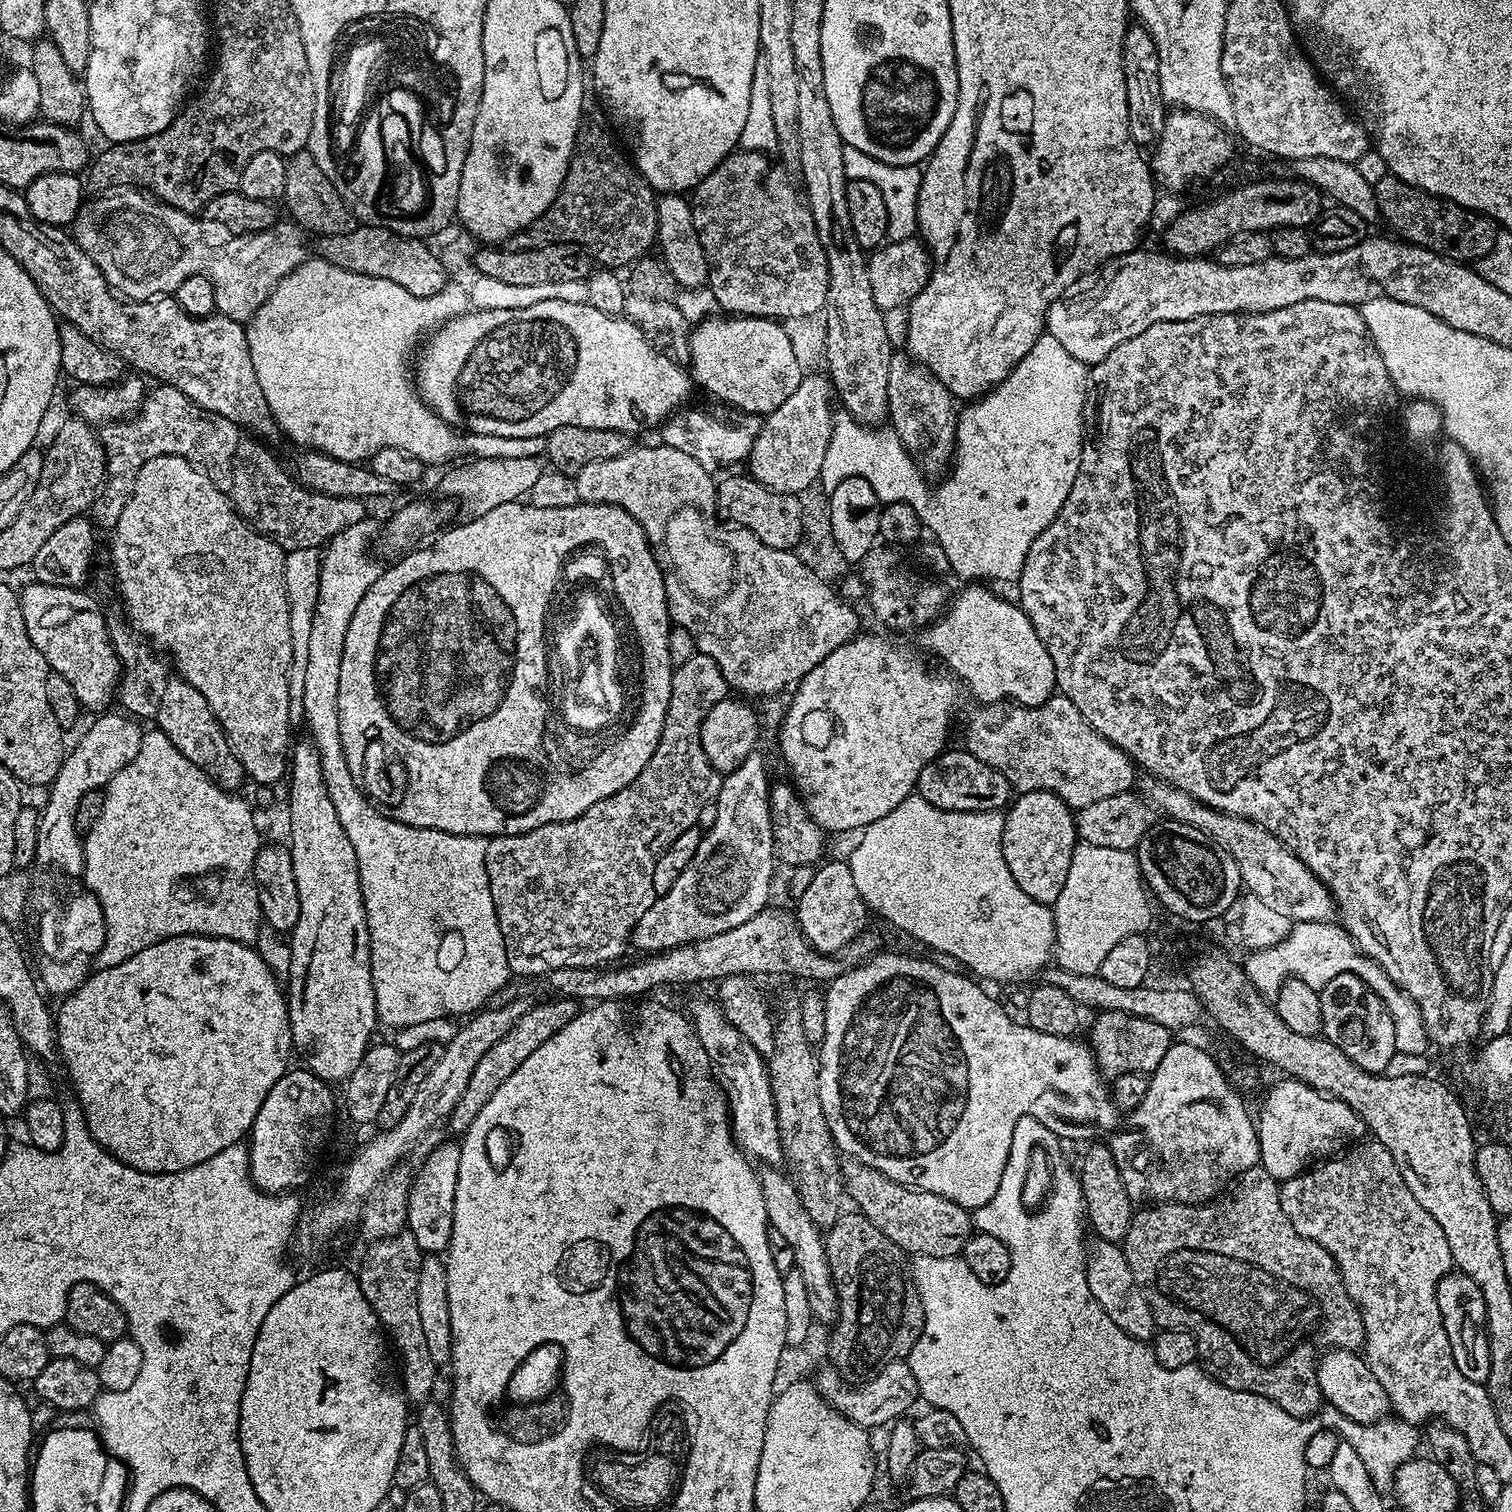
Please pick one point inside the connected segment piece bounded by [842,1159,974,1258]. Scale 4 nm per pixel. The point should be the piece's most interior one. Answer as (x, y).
(925, 1224)

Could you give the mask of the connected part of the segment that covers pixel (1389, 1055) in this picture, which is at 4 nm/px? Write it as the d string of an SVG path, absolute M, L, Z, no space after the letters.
M1349 972L1338 974L1338 978L1330 978L1330 982L1319 989L1319 994L1323 1039L1338 1046L1338 1050L1342 1050L1350 1062L1362 1066L1362 1070L1387 1073L1392 1059L1397 1059L1398 1053L1395 1048L1394 1022L1383 999L1372 993L1362 978Z

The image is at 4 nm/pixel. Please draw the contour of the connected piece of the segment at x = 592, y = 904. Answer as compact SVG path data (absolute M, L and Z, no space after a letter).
M699 654L691 656L686 662L675 665L672 674L672 693L670 694L670 710L666 710L666 726L662 730L662 738L658 742L658 750L654 750L654 758L650 758L650 762L646 762L646 770L642 770L642 774L638 774L638 778L634 778L634 782L630 782L630 786L626 786L626 790L618 790L618 794L610 794L610 798L602 798L602 802L594 802L594 806L590 806L590 810L586 810L586 814L582 814L578 818L574 818L570 822L554 822L553 824L547 824L546 826L538 826L534 830L529 832L523 832L517 836L494 836L488 840L486 846L486 874L490 878L490 894L494 898L494 910L497 911L498 926L502 930L502 938L504 939L506 946L506 958L508 959L508 970L513 977L516 976L540 976L543 977L549 972L558 970L559 968L578 968L581 967L583 956L593 956L596 960L612 960L608 962L616 962L620 955L624 951L629 951L630 941L632 938L632 931L634 926L638 926L638 918L642 918L642 914L646 914L646 910L650 910L650 906L656 901L656 891L654 890L654 866L658 866L658 858L662 858L662 854L669 848L674 842L674 838L678 838L678 834L684 833L686 830L697 827L700 815L704 812L704 807L707 804L711 805L715 801L716 796L720 793L720 782L722 779L721 773L716 772L712 768L710 762L706 758L706 754L703 753L702 742L700 741L700 731L702 730L703 719L706 718L707 712L711 710L716 703L722 702L725 697L729 695L730 689L728 683L724 680L722 670L718 670L718 662L714 662L714 658L709 656L701 656Z

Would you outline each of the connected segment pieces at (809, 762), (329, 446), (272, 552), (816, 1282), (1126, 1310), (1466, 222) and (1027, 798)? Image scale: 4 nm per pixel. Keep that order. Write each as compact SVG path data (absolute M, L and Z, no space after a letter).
M857 635L856 639L849 644L838 646L834 654L826 654L810 674L801 678L800 683L795 685L791 693L792 701L788 704L788 713L784 716L784 721L780 724L780 752L784 755L784 764L792 771L791 783L800 798L804 802L804 809L818 822L818 826L824 829L825 833L833 834L838 831L854 830L855 827L868 827L872 822L878 822L878 818L886 818L898 802L902 802L906 797L913 795L918 778L922 770L934 758L938 758L940 753L945 751L948 740L948 727L952 724L952 707L956 704L956 692L952 689L952 684L948 680L943 680L940 676L928 672L928 668L919 660L912 656L908 648L903 648L894 641L884 641L880 636Z
M319 256L305 260L293 272L286 274L286 278L282 278L282 282L278 282L278 286L272 291L270 298L266 298L266 302L262 302L262 306L258 306L258 310L246 324L246 342L250 350L250 362L254 364L254 374L258 376L258 386L262 386L262 394L270 406L277 429L283 435L285 432L294 443L300 444L296 446L303 446L314 452L325 452L326 455L339 460L364 462L383 447L398 447L406 454L420 460L425 466L447 465L452 462L452 452L456 452L456 448L460 448L460 440L456 440L456 436L452 436L456 428L446 423L436 411L420 399L414 387L413 377L410 375L410 365L413 363L414 355L421 347L422 341L433 329L443 324L444 321L453 320L454 317L460 316L470 309L468 294L455 286L445 286L442 291L434 295L414 295L410 294L404 286L399 286L390 279L354 274L353 271L343 270L342 267L334 266L333 263L321 259Z
M180 456L150 458L150 462L146 462L142 470L138 470L134 490L128 495L128 501L122 510L122 518L118 518L111 536L112 572L116 575L116 588L120 591L120 600L124 603L123 615L128 623L141 637L151 641L161 653L167 654L173 669L180 673L180 677L190 682L190 686L194 686L194 690L198 690L202 698L206 698L210 710L214 710L214 718L218 718L222 726L228 745L234 750L238 762L242 762L245 777L256 784L278 785L280 779L281 781L285 779L290 768L287 671L291 664L291 640L290 606L287 604L286 583L283 577L286 555L284 549L276 545L268 536L263 536L256 531L247 520L243 520L226 498L226 494L222 494L214 487L207 472L191 464L189 460L183 460Z
M764 1166L759 1169L758 1175L762 1186L762 1202L766 1202L768 1227L773 1232L782 1234L794 1250L795 1271L800 1272L799 1283L806 1286L806 1295L810 1298L810 1314L817 1325L835 1325L838 1314L838 1294L836 1283L830 1274L830 1262L826 1258L824 1232L821 1225L814 1223L810 1214L806 1214L806 1206L802 1206L800 1190L791 1179L788 1180L780 1173L776 1166Z
M1096 1238L1091 1241L1086 1252L1086 1282L1090 1282L1090 1294L1106 1310L1106 1318L1118 1326L1118 1330L1126 1330L1130 1338L1148 1342L1155 1337L1158 1325L1150 1310L1150 1302L1142 1298L1142 1290L1138 1290L1138 1282L1134 1282L1134 1273L1126 1262L1126 1254L1120 1244L1111 1244Z
M1391 174L1384 175L1382 182L1374 187L1380 220L1388 223L1396 231L1393 233L1407 243L1429 248L1461 262L1480 260L1496 244L1498 225L1490 216L1472 212L1440 196L1432 196Z
M1021 792L1004 812L1002 839L1006 866L1010 874L1014 874L1014 882L1018 882L1030 898L1049 906L1055 904L1058 894L1062 894L1070 858L1078 843L1073 809L1052 792Z

